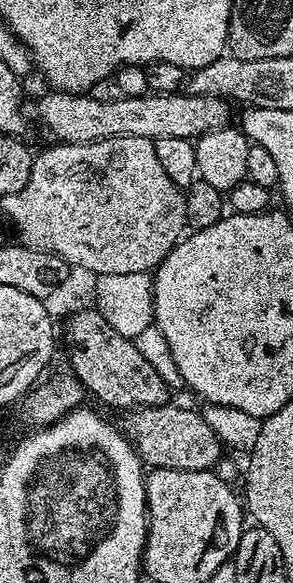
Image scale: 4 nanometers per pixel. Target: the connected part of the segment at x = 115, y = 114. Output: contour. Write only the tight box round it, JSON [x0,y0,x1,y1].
[37,92,231,144]

